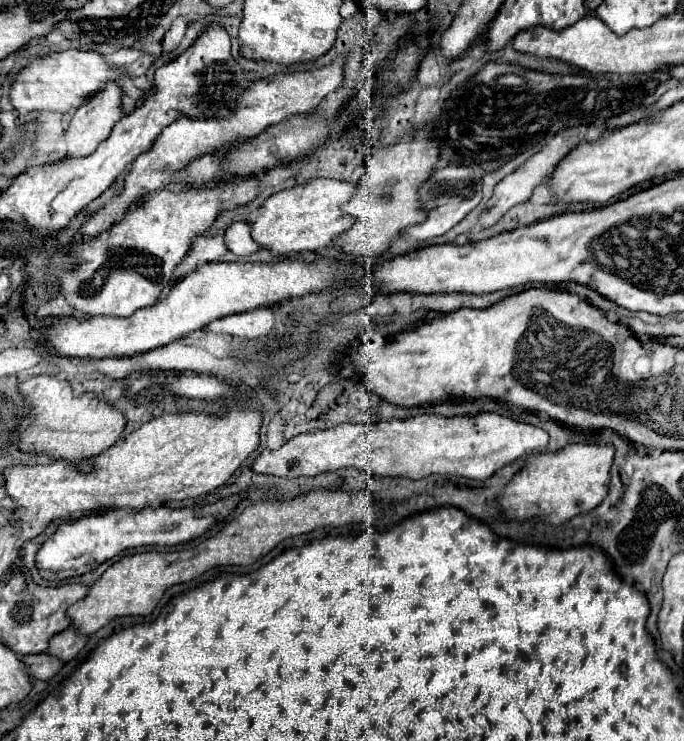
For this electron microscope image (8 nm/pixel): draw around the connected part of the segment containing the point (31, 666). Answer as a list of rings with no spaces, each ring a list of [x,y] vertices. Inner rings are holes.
[[[31,654],[31,656],[21,656],[21,662],[25,664],[25,670],[31,678],[37,680],[49,680],[59,668],[63,666],[57,658],[51,658],[47,654]]]

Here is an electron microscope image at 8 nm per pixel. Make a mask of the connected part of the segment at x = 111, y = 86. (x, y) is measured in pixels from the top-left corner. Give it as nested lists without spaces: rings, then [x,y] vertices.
[[[111,80],[107,82],[105,90],[97,92],[81,108],[75,110],[67,130],[67,154],[91,154],[111,134],[115,122],[123,116],[121,98],[121,86]]]

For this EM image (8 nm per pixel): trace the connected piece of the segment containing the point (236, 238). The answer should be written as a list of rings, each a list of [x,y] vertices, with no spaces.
[[[233,222],[225,232],[225,242],[227,248],[239,256],[251,256],[263,248],[259,242],[253,240],[251,224],[247,222]]]

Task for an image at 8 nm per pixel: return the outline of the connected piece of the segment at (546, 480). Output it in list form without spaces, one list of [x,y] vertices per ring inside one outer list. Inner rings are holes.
[[[569,444],[559,454],[537,452],[525,464],[525,468],[509,482],[509,486],[499,498],[499,504],[507,518],[525,520],[531,516],[541,516],[547,524],[559,526],[569,518],[589,512],[601,504],[601,500],[607,496],[611,462],[611,446]]]

